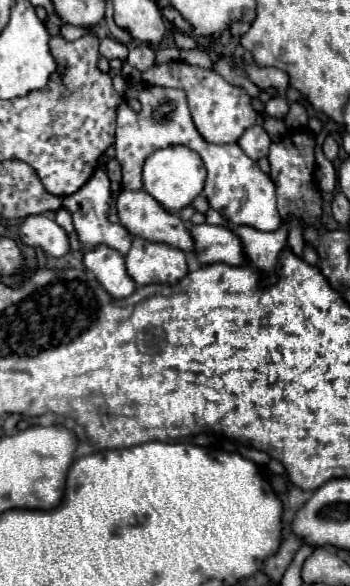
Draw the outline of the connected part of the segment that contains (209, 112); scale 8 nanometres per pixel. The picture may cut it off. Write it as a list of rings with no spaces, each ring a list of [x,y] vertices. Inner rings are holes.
[[[172,61],[172,65],[150,67],[146,73],[142,73],[142,79],[148,85],[184,89],[188,95],[188,105],[192,111],[194,125],[208,143],[236,143],[242,137],[242,133],[256,123],[258,115],[250,105],[250,95],[242,87],[230,85],[212,69],[202,69],[182,61]]]

